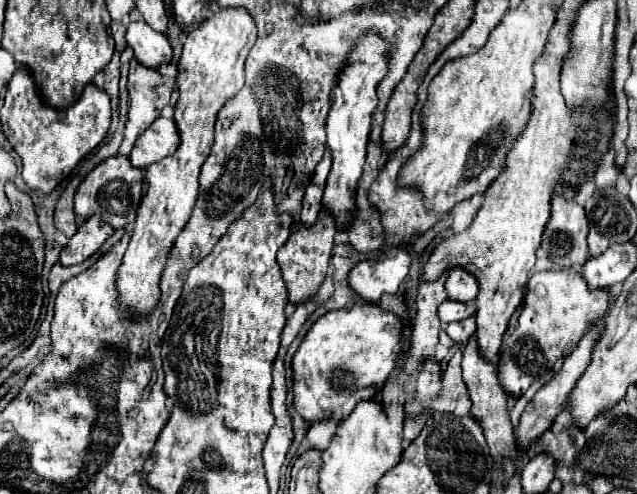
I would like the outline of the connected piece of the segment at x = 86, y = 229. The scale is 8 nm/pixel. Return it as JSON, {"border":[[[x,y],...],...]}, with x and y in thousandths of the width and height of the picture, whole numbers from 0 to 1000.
{"border":[[[143,437],[140,445],[127,449],[121,474],[96,506],[93,530],[99,538],[115,538],[115,534],[124,534],[124,530],[137,526],[140,518],[146,518],[162,498],[162,490],[174,474],[177,474],[177,462],[171,453],[159,449],[155,437]]]}

